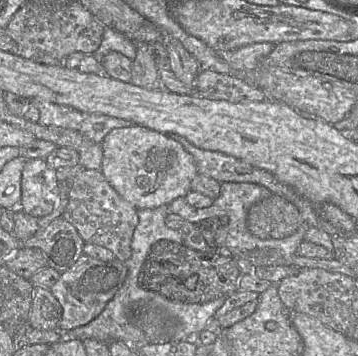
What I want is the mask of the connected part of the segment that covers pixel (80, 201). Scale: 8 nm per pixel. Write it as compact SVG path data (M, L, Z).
M85 169L69 183L68 204L62 217L71 223L85 242L103 246L109 249L120 261L127 261L132 254L131 241L138 224L137 210L132 204L124 200L110 185L100 170Z

